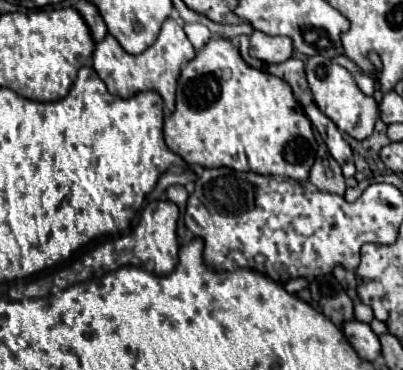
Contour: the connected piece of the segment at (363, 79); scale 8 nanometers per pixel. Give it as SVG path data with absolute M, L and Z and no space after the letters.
M336 56L331 61L345 67L352 74L362 92L367 96L373 96L375 85L373 79L366 73L363 73L348 57Z

